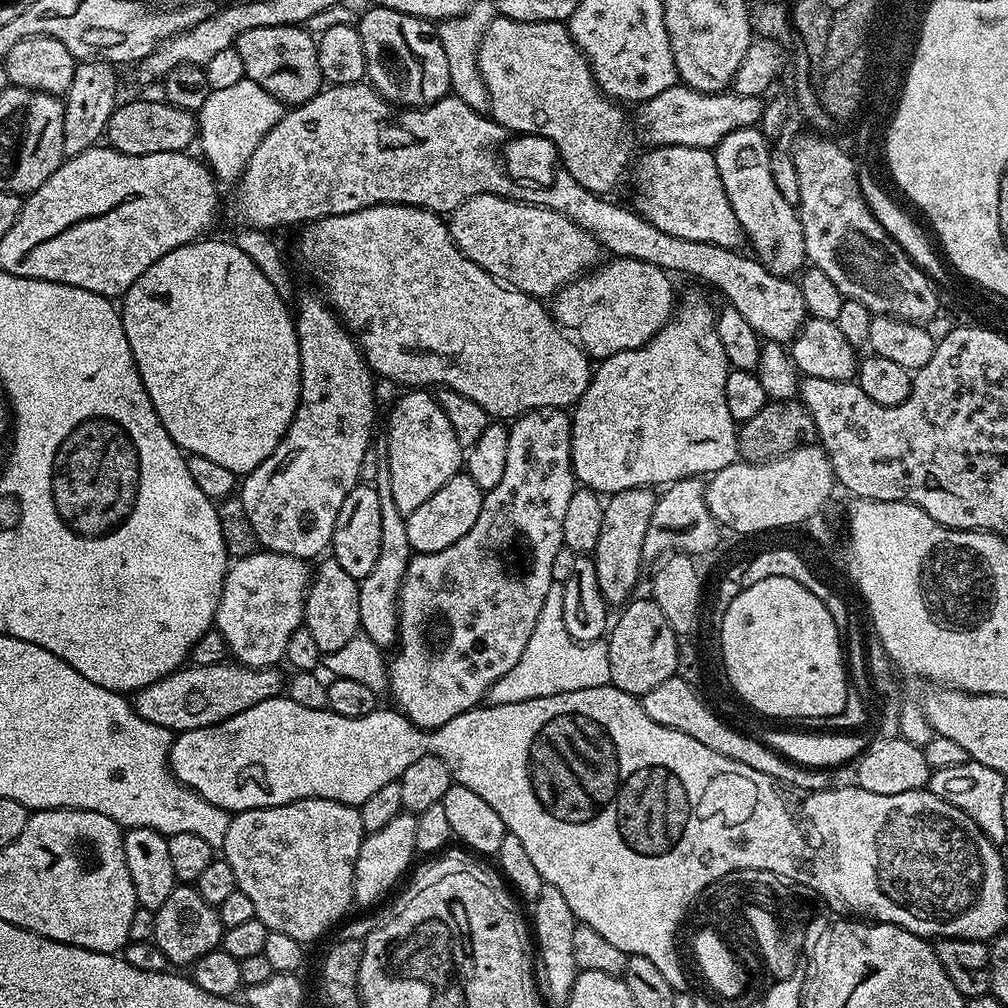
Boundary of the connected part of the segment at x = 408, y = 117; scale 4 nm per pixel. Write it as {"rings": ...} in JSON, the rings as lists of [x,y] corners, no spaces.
{"rings":[[[367,82],[325,86],[306,103],[289,107],[281,120],[258,143],[234,188],[236,212],[240,215],[241,225],[273,230],[283,224],[303,225],[327,216],[350,214],[375,204],[405,204],[425,208],[428,212],[450,214],[470,197],[490,193],[520,204],[549,208],[570,218],[570,222],[589,232],[605,253],[612,252],[608,254],[613,257],[625,256],[638,262],[650,262],[669,274],[689,272],[713,284],[728,299],[725,301],[738,310],[746,322],[750,322],[756,335],[765,341],[787,345],[809,319],[799,283],[787,276],[770,274],[770,270],[766,270],[759,260],[751,255],[743,256],[743,251],[714,246],[710,242],[694,242],[690,238],[674,238],[658,230],[658,226],[631,207],[623,208],[607,195],[586,190],[574,174],[563,170],[557,171],[552,183],[547,186],[521,184],[504,169],[500,151],[507,138],[506,128],[485,113],[471,110],[455,94],[449,94],[427,108],[400,108],[394,111],[393,105],[382,99]]]}

